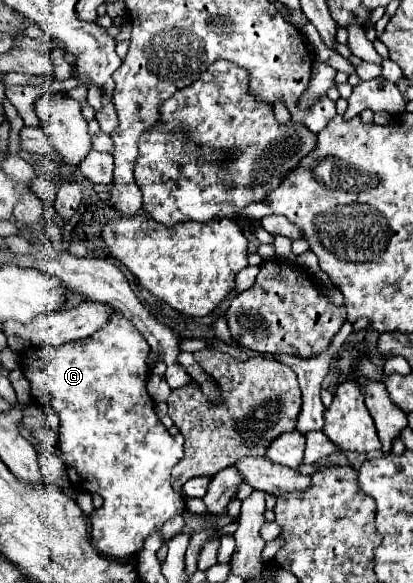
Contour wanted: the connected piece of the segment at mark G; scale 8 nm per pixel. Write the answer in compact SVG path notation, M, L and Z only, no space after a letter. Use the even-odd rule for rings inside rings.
M115 312L111 316L111 320L101 330L97 330L93 336L89 336L85 340L75 340L75 342L69 342L69 344L57 346L57 348L27 348L21 354L21 370L23 370L25 378L31 382L31 396L33 398L47 396L49 398L49 406L53 406L57 410L59 418L61 418L59 450L61 450L63 462L67 466L67 474L69 474L71 484L77 490L97 492L105 500L99 510L93 510L89 514L89 522L91 522L91 542L93 542L93 546L97 548L99 554L103 554L105 558L111 558L111 560L127 560L127 558L135 556L137 550L141 550L141 542L145 542L145 538L153 530L161 530L163 524L169 518L173 518L175 514L181 514L185 510L185 498L183 498L183 494L179 494L179 492L175 492L171 488L171 468L183 458L183 438L181 436L171 436L169 430L161 424L159 416L155 414L155 402L153 402L153 398L147 392L147 380L149 380L149 374L151 374L149 354L151 354L151 348L145 342L145 338L141 338L141 334L137 332L137 328L123 314L119 314L119 312Z

